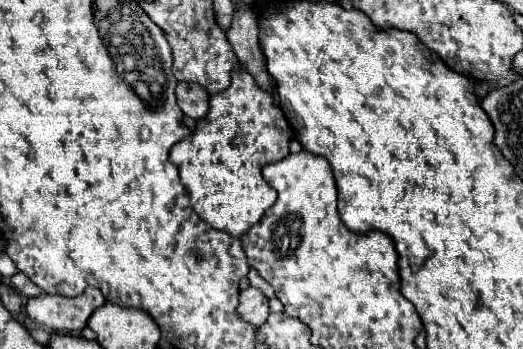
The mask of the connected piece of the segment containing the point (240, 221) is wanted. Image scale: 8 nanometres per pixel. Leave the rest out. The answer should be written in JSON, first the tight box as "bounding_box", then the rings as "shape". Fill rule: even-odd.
{"bounding_box":[170,71,292,237],"shape":[[[232,71],[230,87],[210,97],[206,119],[200,119],[196,131],[170,149],[170,161],[180,169],[194,211],[214,229],[242,237],[274,205],[276,191],[264,181],[262,167],[284,159],[292,137],[272,95],[262,91],[250,73]]]}

